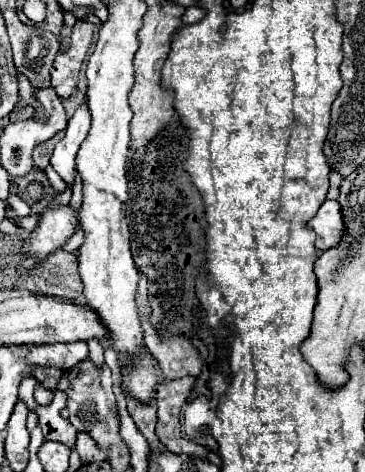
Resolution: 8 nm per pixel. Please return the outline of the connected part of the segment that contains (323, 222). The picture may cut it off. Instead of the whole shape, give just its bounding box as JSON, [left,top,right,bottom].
[310,199,346,251]

